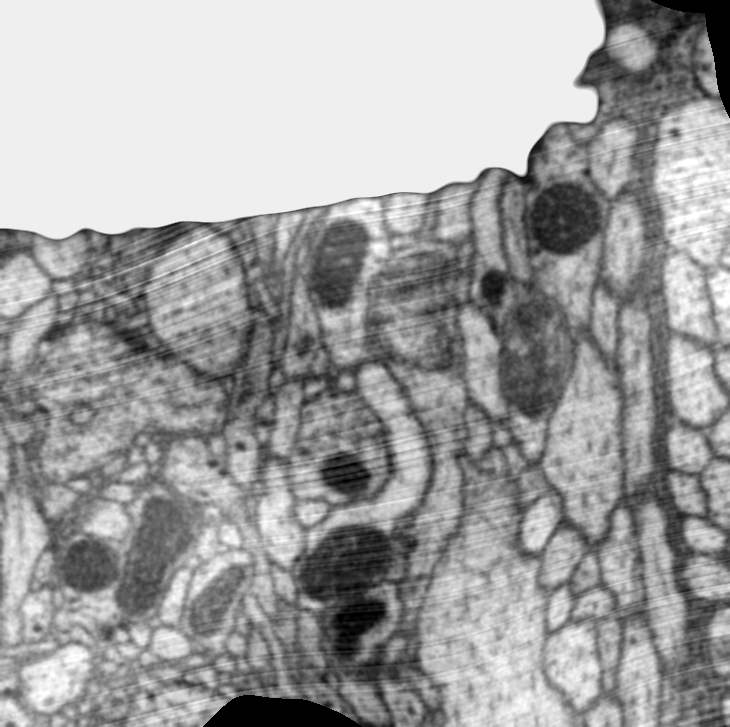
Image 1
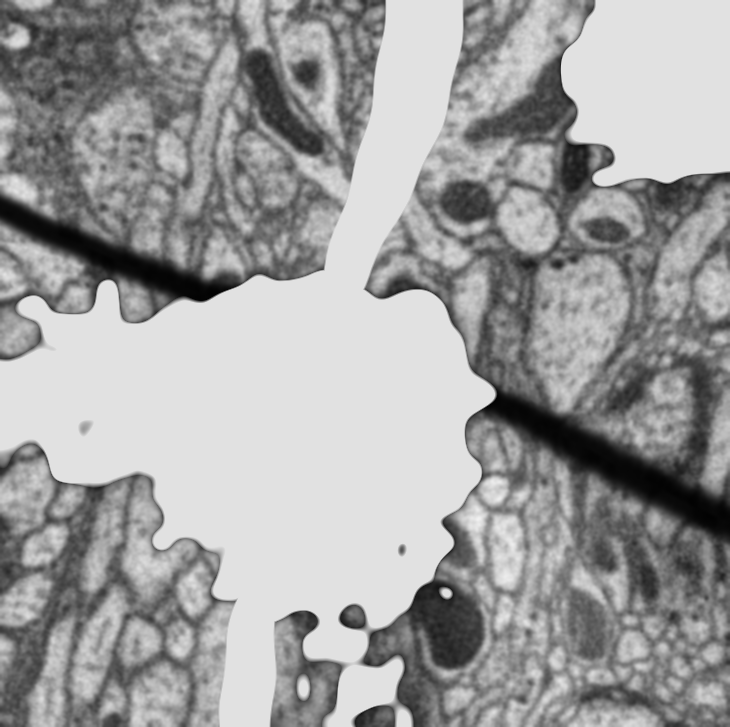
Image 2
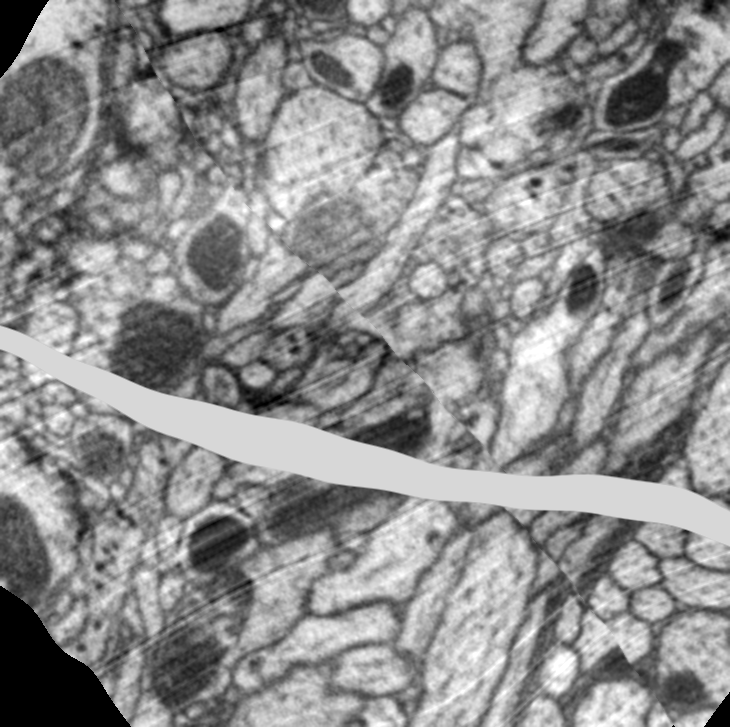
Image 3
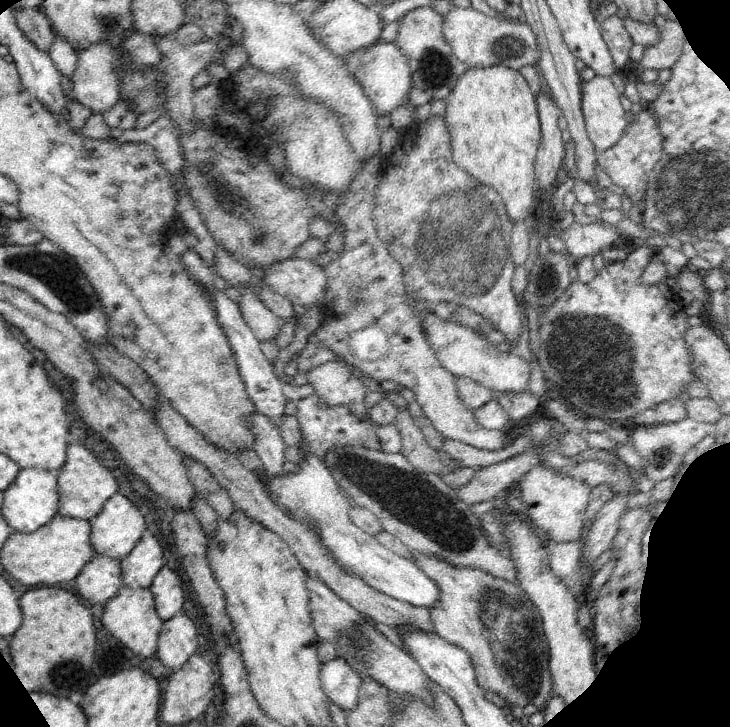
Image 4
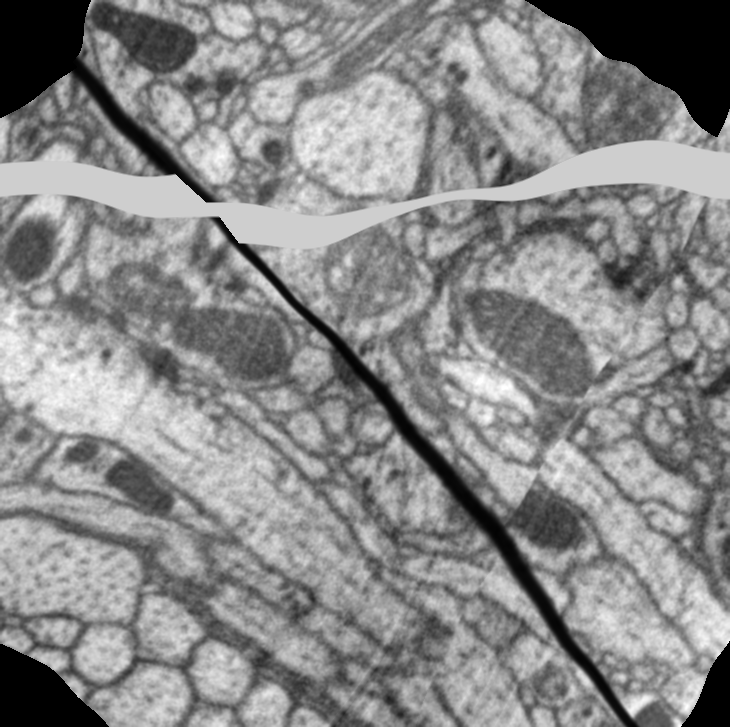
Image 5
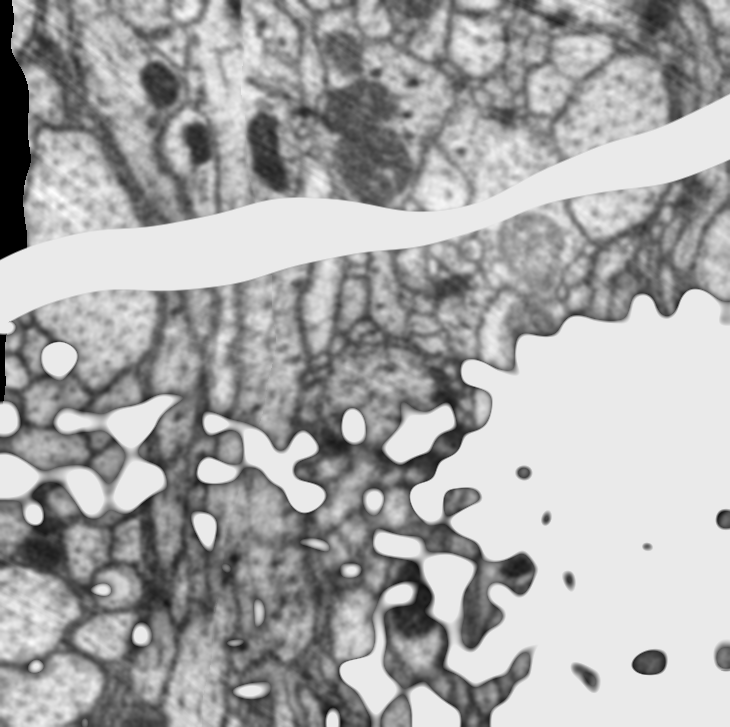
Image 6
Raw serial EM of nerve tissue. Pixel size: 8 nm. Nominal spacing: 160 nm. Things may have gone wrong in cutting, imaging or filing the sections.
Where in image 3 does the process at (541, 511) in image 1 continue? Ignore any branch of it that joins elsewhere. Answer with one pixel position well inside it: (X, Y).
(318, 637)

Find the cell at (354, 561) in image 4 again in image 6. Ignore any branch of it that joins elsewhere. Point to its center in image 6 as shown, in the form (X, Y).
(357, 637)

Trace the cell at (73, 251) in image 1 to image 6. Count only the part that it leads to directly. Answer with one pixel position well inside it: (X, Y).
(721, 263)

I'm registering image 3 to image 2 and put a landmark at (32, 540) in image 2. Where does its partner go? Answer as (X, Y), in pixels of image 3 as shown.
(579, 663)

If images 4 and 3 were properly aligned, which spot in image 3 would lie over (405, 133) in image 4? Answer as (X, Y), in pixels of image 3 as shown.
(412, 150)

